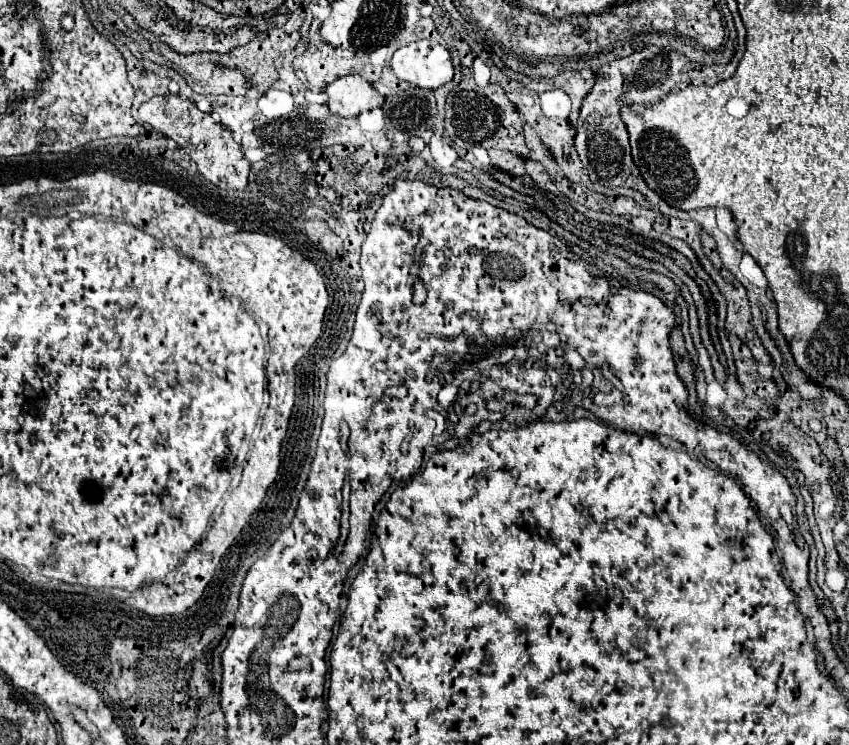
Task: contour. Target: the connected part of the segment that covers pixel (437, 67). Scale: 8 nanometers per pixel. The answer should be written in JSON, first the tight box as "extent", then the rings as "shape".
{"extent":[390,39,454,89],"shape":[[[418,39],[400,47],[390,65],[398,79],[422,89],[438,89],[454,77],[450,51],[434,39]]]}

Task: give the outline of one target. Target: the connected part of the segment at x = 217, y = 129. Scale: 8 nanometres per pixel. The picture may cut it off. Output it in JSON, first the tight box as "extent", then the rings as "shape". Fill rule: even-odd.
{"extent":[140,95,250,189],"shape":[[[156,95],[150,101],[142,103],[140,119],[148,121],[156,131],[160,131],[166,137],[172,137],[180,147],[186,149],[186,153],[192,157],[192,161],[198,165],[198,171],[210,179],[220,189],[244,189],[248,183],[250,163],[246,161],[240,145],[234,141],[230,131],[224,131],[220,123],[212,119],[210,113],[202,113],[190,99],[180,99],[178,95]]]}

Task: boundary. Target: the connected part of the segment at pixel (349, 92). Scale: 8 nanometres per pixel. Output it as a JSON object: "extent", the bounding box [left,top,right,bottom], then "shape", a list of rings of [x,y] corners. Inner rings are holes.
{"extent":[326,75,384,117],"shape":[[[346,75],[326,87],[328,107],[342,117],[356,117],[362,111],[376,109],[384,103],[384,97],[360,75]]]}

